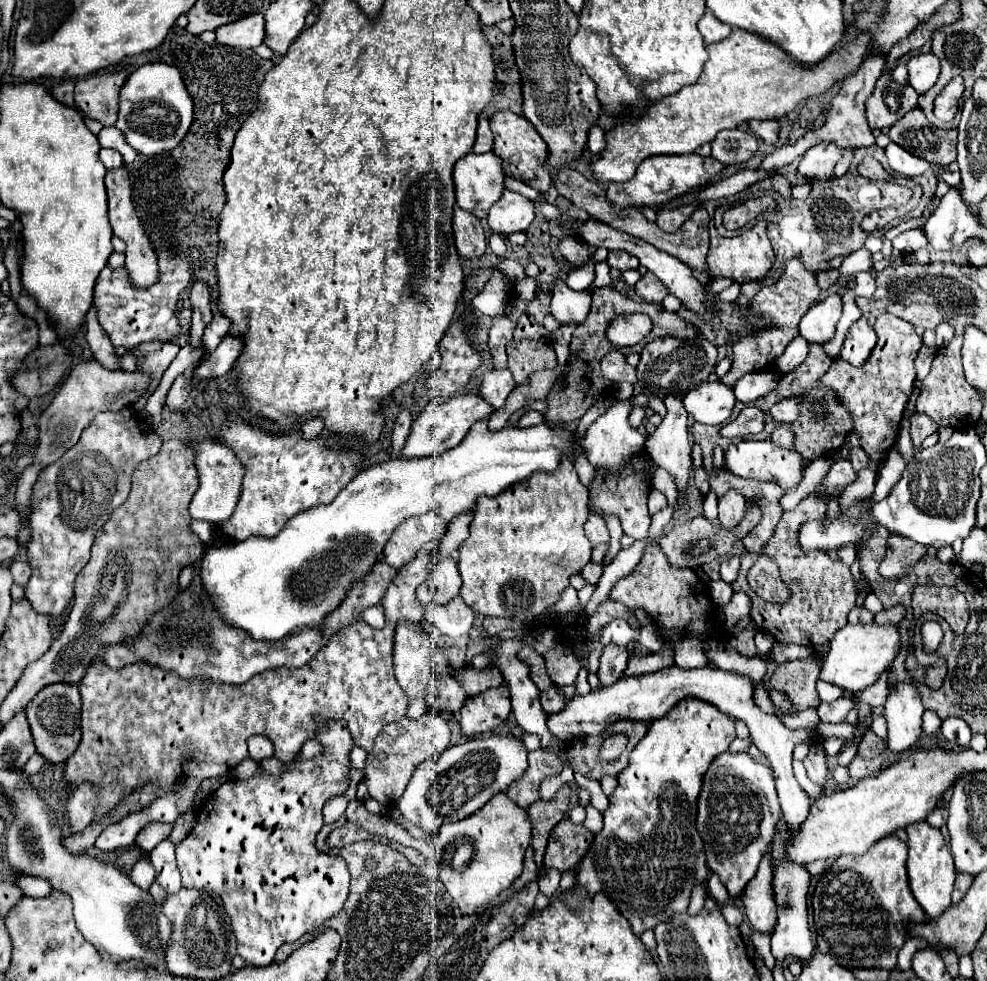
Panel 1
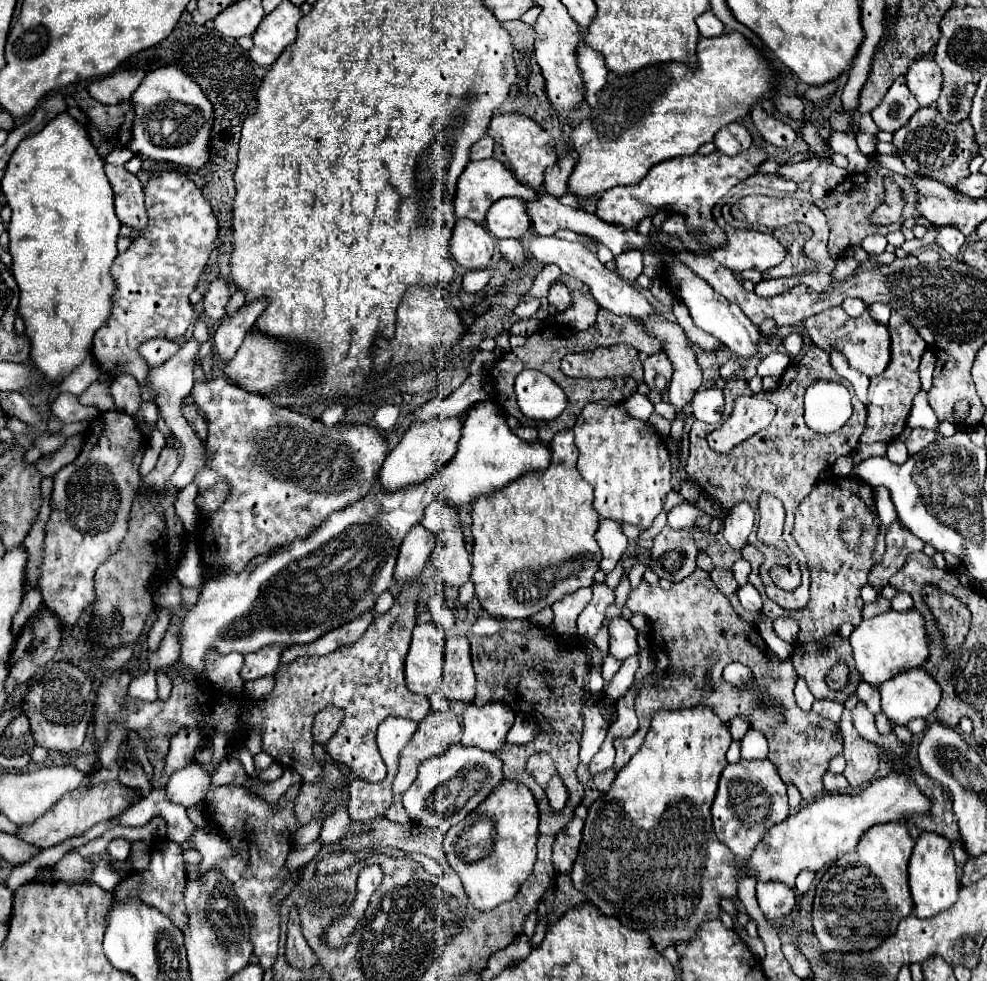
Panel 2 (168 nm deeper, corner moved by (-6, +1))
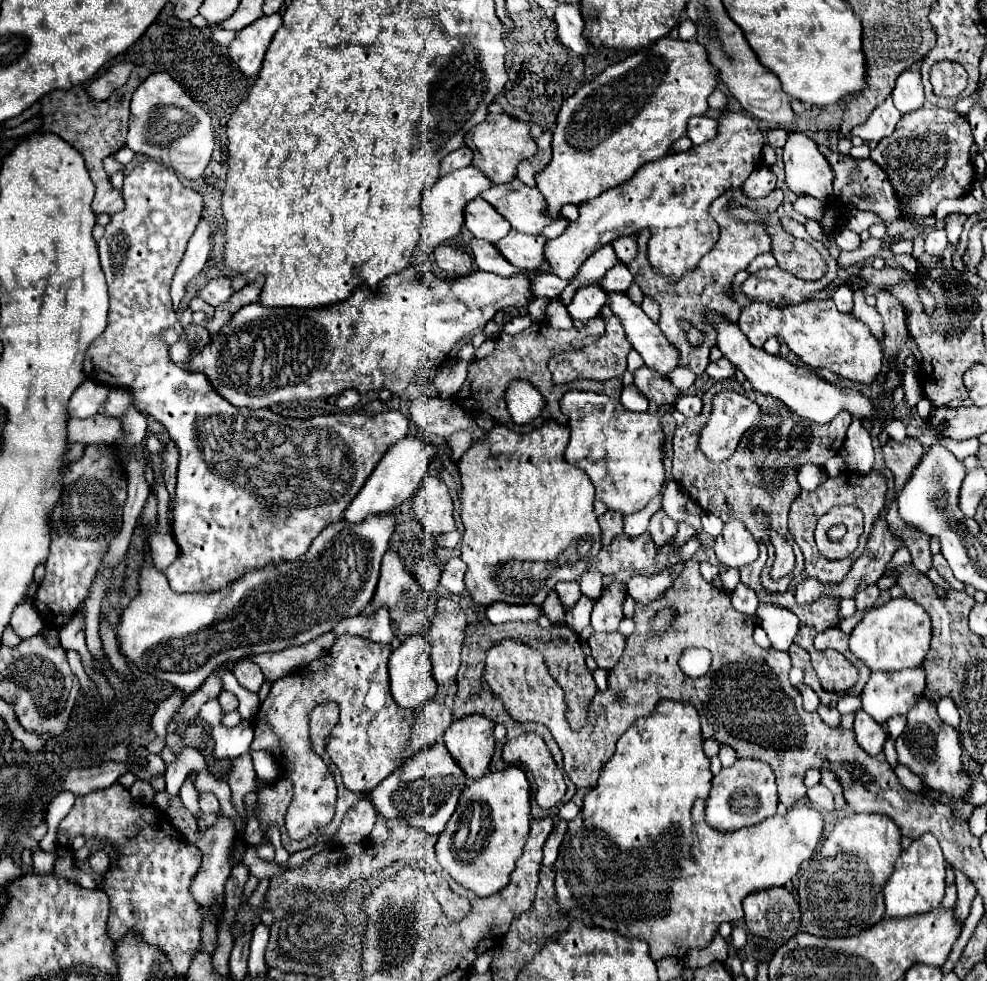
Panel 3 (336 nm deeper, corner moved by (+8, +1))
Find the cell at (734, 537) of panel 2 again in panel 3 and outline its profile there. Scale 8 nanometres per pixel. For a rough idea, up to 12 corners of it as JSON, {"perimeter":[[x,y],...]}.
{"perimeter":[[729,520],[715,540],[719,562],[729,568],[759,556],[757,540],[739,520]]}

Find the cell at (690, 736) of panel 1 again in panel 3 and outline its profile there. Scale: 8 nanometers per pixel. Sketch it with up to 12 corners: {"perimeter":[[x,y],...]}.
{"perimeter":[[699,714],[617,740],[555,862],[555,902],[705,948],[785,886],[817,810],[725,834]]}

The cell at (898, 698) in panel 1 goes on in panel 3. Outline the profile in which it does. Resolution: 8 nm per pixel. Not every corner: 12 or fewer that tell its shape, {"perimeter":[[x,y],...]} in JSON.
{"perimeter":[[925,668],[873,672],[863,710],[883,724],[925,690]]}

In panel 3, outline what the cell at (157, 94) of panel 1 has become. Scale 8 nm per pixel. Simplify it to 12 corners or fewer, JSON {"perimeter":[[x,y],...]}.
{"perimeter":[[167,72],[133,94],[127,146],[187,180],[211,160],[211,116]]}

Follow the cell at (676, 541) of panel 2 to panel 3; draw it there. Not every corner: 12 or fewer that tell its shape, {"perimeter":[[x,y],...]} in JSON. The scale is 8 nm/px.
{"perimeter":[[649,532],[619,534],[587,570],[647,572],[657,562]]}

